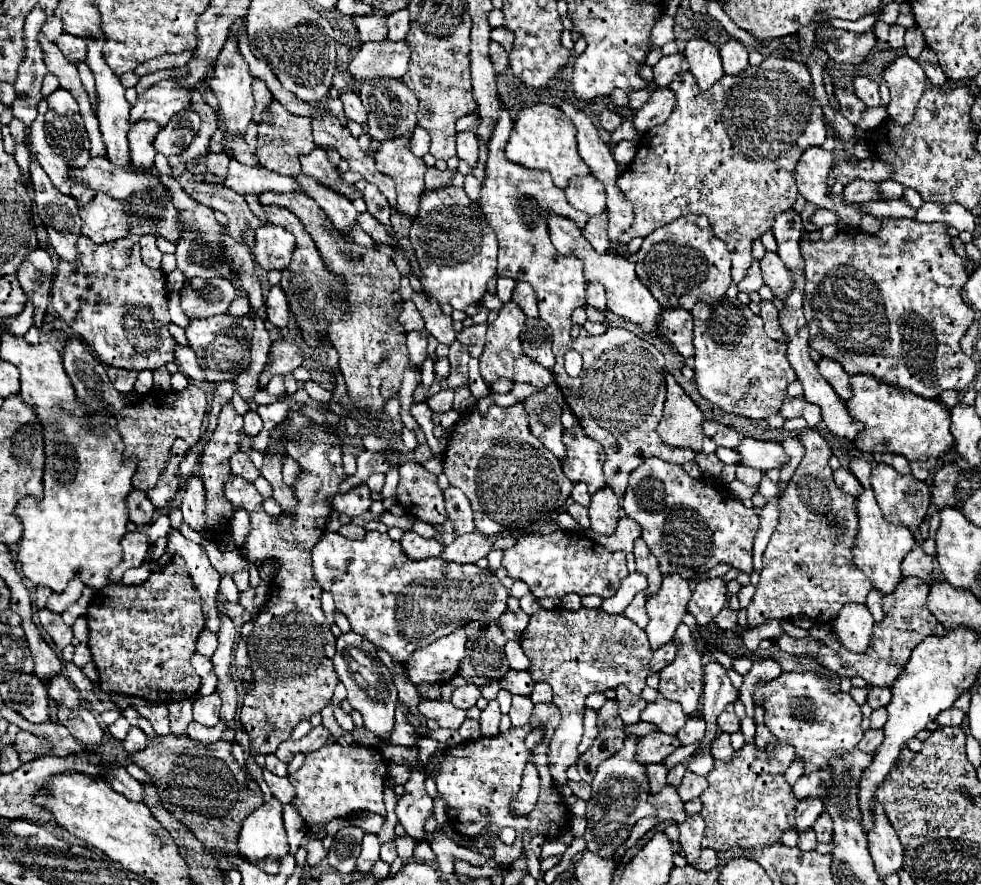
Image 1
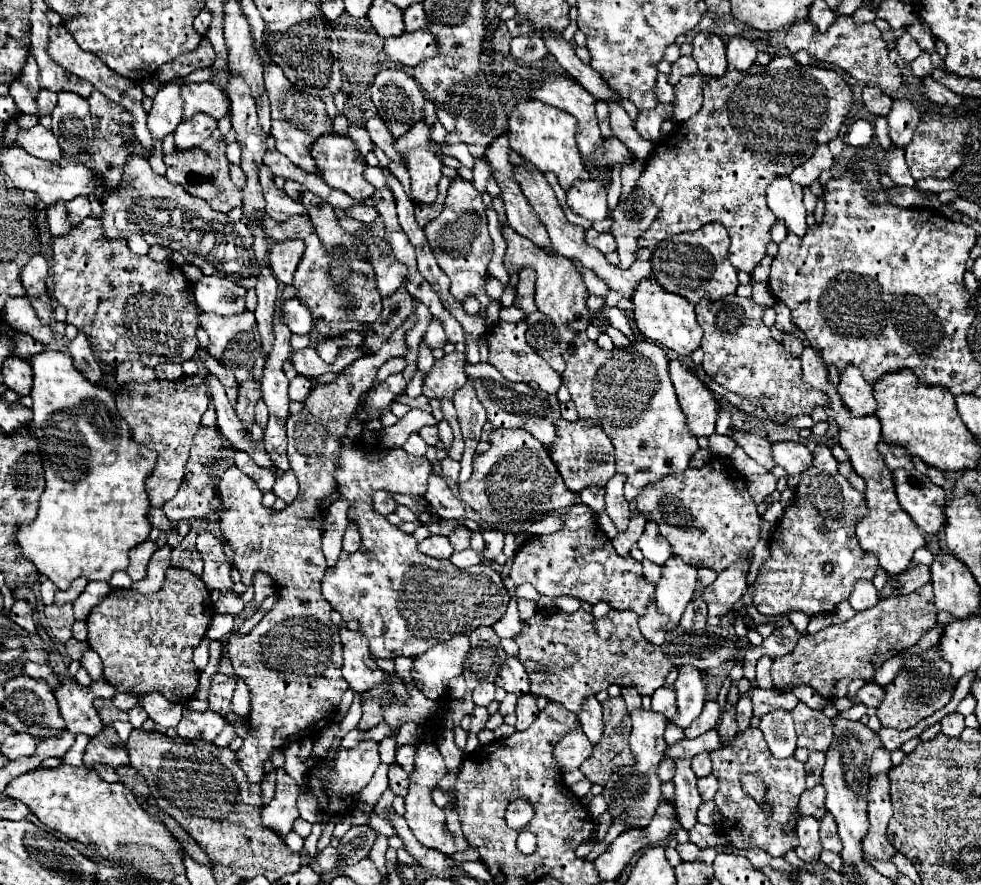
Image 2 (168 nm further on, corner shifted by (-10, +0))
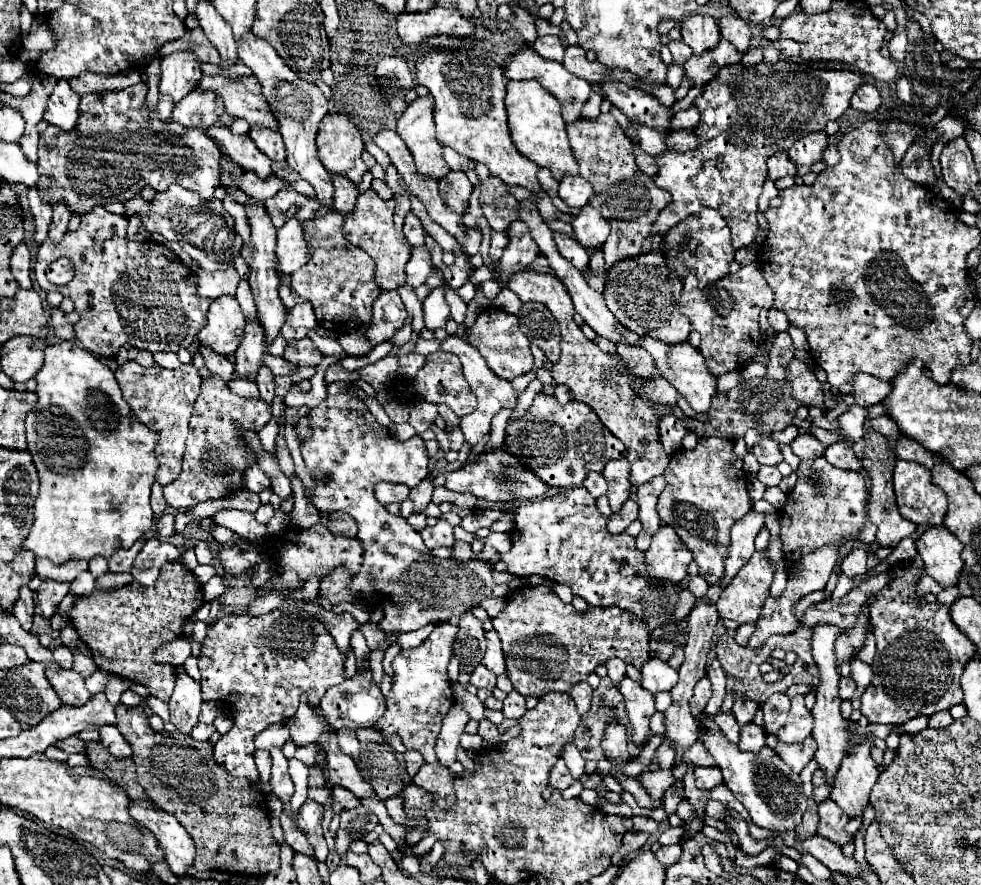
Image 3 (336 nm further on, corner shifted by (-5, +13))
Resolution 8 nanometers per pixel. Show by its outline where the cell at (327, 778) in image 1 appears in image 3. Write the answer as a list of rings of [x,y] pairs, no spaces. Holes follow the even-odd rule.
[[[340,730],[336,734],[338,734],[338,746],[340,746],[340,750],[344,754],[352,756],[358,762],[360,760],[360,742],[358,742],[354,730]]]

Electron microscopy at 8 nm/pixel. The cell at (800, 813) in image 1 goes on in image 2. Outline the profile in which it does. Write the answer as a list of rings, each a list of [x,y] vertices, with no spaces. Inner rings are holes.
[[[815,785],[813,789],[803,791],[799,799],[799,811],[801,815],[811,815],[815,819],[821,819],[825,815],[825,789],[823,785]]]

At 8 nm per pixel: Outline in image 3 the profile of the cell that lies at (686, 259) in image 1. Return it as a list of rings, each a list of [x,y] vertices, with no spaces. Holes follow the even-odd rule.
[[[704,208],[700,214],[692,214],[682,222],[678,222],[672,230],[668,230],[668,234],[662,236],[662,244],[658,252],[664,256],[670,274],[676,274],[678,278],[686,278],[686,274],[694,270],[700,288],[724,278],[734,260],[730,228],[724,216],[720,214],[720,210],[716,208]]]

